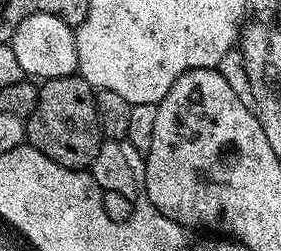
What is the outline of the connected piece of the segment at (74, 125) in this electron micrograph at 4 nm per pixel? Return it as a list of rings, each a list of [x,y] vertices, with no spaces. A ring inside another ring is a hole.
[[[77,73],[59,78],[45,79],[38,86],[38,99],[36,108],[25,119],[26,142],[36,147],[44,156],[51,158],[56,164],[60,164],[69,170],[86,170],[94,162],[98,150],[104,141],[102,127],[98,120],[98,98],[94,87],[90,86]]]

